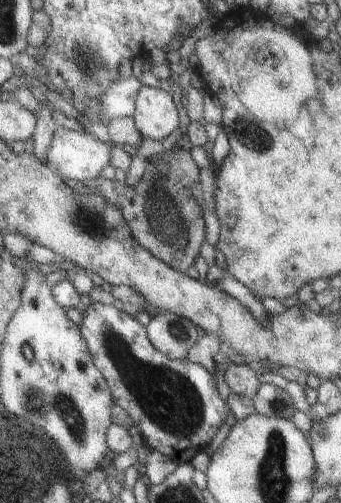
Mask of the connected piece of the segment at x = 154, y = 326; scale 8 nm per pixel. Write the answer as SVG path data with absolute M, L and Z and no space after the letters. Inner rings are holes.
M165 311L151 320L147 331L155 347L174 360L188 357L204 334L204 330L191 319Z

